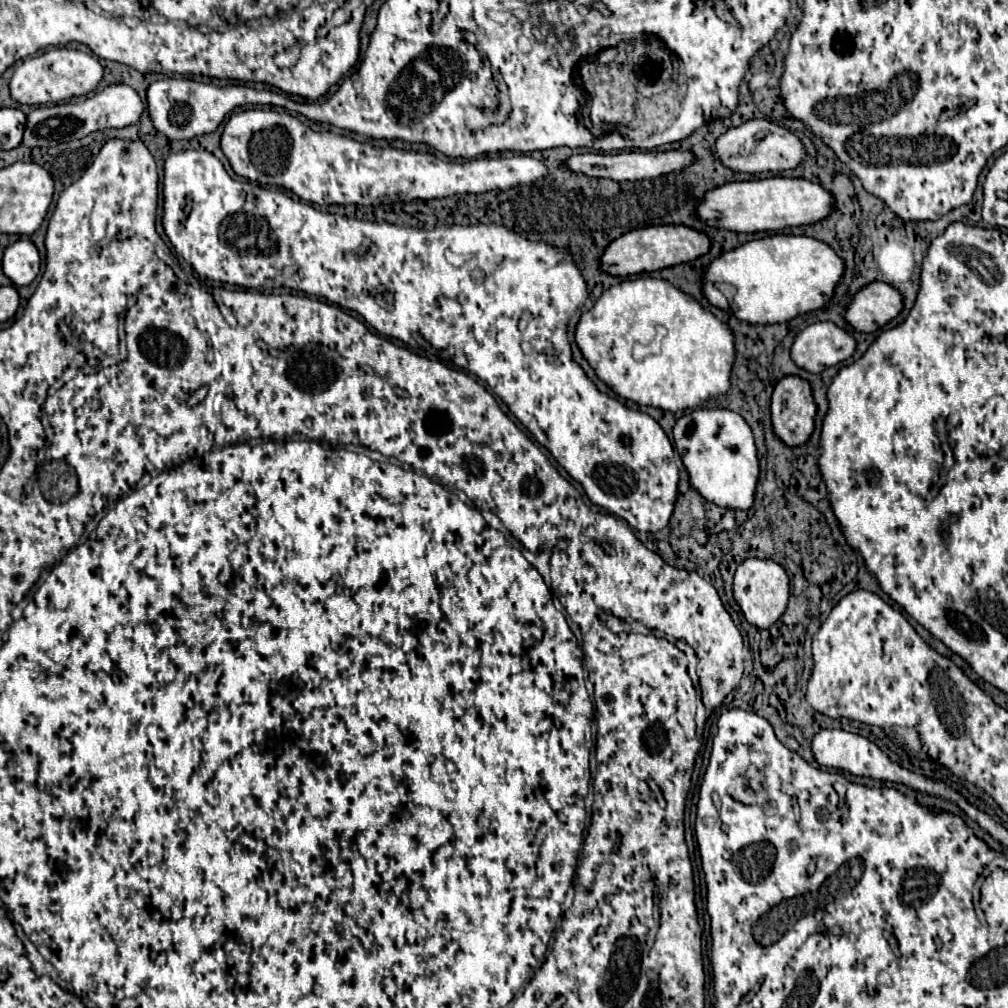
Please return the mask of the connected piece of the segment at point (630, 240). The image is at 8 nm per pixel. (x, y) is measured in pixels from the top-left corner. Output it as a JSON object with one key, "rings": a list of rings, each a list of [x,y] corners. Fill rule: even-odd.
{"rings":[[[660,225],[660,227],[636,229],[616,241],[612,241],[612,245],[608,245],[608,249],[604,251],[604,257],[602,257],[602,269],[616,277],[652,273],[658,269],[694,261],[696,257],[706,255],[710,251],[710,245],[712,243],[706,233],[684,227],[684,225]]]}

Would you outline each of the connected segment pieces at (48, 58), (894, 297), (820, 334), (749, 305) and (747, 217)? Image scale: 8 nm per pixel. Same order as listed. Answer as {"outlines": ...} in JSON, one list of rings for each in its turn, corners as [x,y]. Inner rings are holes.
{"outlines":[[[[56,47],[42,55],[28,57],[24,63],[20,63],[10,79],[10,95],[14,101],[22,105],[50,105],[60,103],[70,97],[86,95],[98,87],[102,81],[102,65],[96,57],[78,51],[78,49],[66,49]]],[[[870,283],[854,295],[846,309],[846,321],[862,333],[874,333],[900,315],[904,307],[898,289],[886,283]]],[[[830,321],[814,323],[798,333],[792,345],[792,361],[810,371],[822,373],[828,367],[834,367],[850,359],[856,351],[856,339]]],[[[772,235],[766,239],[754,239],[728,253],[722,253],[706,269],[704,295],[706,299],[730,311],[748,323],[784,323],[802,313],[818,311],[826,307],[834,295],[834,289],[844,277],[844,261],[836,251],[806,235]],[[726,287],[734,293],[728,295]]],[[[768,177],[760,181],[734,181],[722,185],[704,197],[704,205],[700,205],[700,219],[710,227],[720,227],[736,233],[758,233],[758,231],[778,231],[784,227],[800,227],[800,225],[814,225],[834,211],[836,201],[830,191],[822,185],[812,183],[808,179],[788,179],[788,177]]]]}

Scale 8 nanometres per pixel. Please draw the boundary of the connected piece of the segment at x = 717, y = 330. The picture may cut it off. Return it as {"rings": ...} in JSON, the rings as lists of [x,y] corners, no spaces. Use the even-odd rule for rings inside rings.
{"rings":[[[640,277],[640,279],[622,281],[610,287],[608,291],[602,293],[602,297],[594,303],[594,307],[580,317],[574,339],[582,355],[588,359],[588,363],[596,371],[596,375],[604,383],[608,383],[620,397],[630,399],[638,405],[652,405],[652,407],[660,407],[660,409],[676,413],[684,409],[694,409],[700,403],[730,391],[730,375],[732,375],[732,365],[736,357],[734,333],[724,321],[714,317],[688,293],[680,291],[666,279]],[[658,325],[666,327],[668,331],[666,343],[662,343],[660,353],[648,355],[642,361],[636,361],[632,357],[634,343],[650,343],[656,335]]]}

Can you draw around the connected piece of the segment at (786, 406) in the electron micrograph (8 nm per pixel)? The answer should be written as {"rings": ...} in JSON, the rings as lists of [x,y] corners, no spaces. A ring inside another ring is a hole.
{"rings":[[[784,377],[778,381],[772,393],[772,427],[778,439],[782,439],[788,447],[804,445],[812,431],[814,431],[814,417],[816,417],[816,403],[812,397],[812,387],[802,377]]]}

